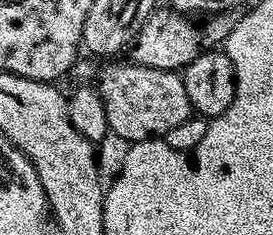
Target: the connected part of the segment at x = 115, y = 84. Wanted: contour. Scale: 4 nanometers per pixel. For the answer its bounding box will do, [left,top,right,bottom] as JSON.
[95,62,194,142]

